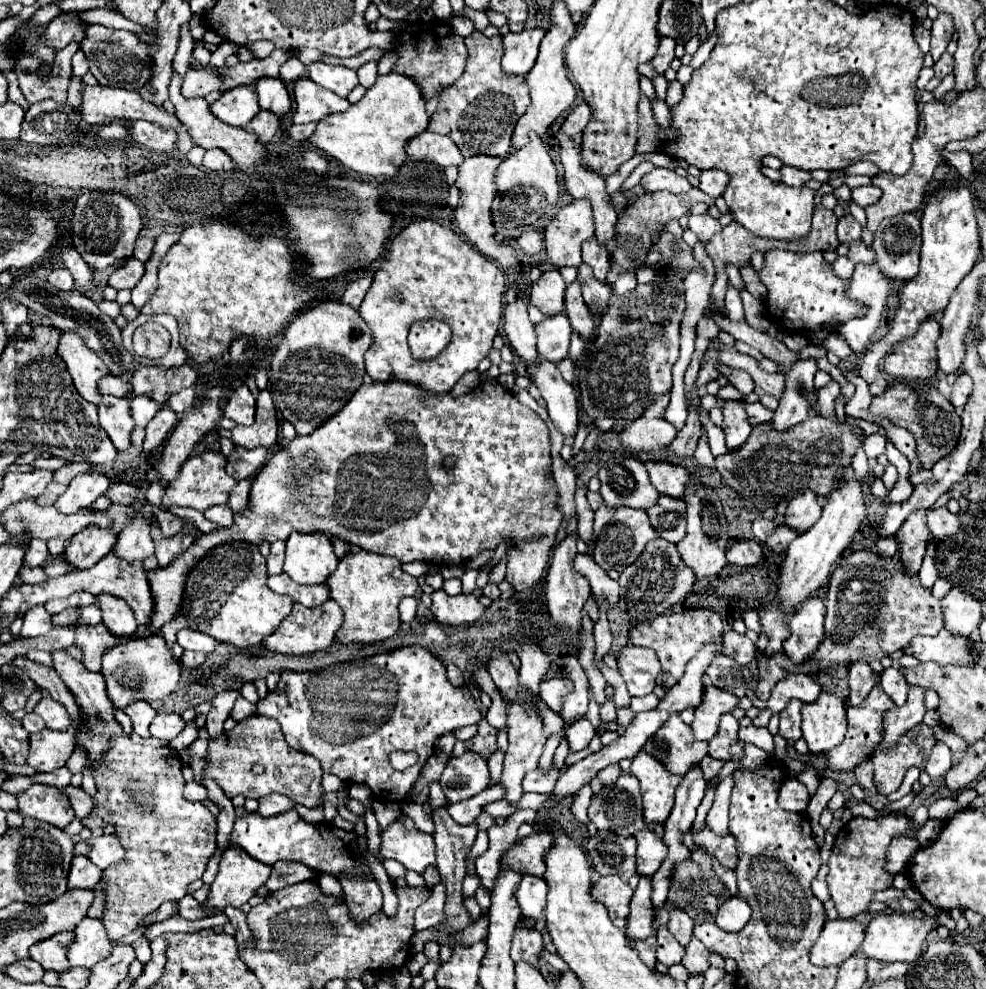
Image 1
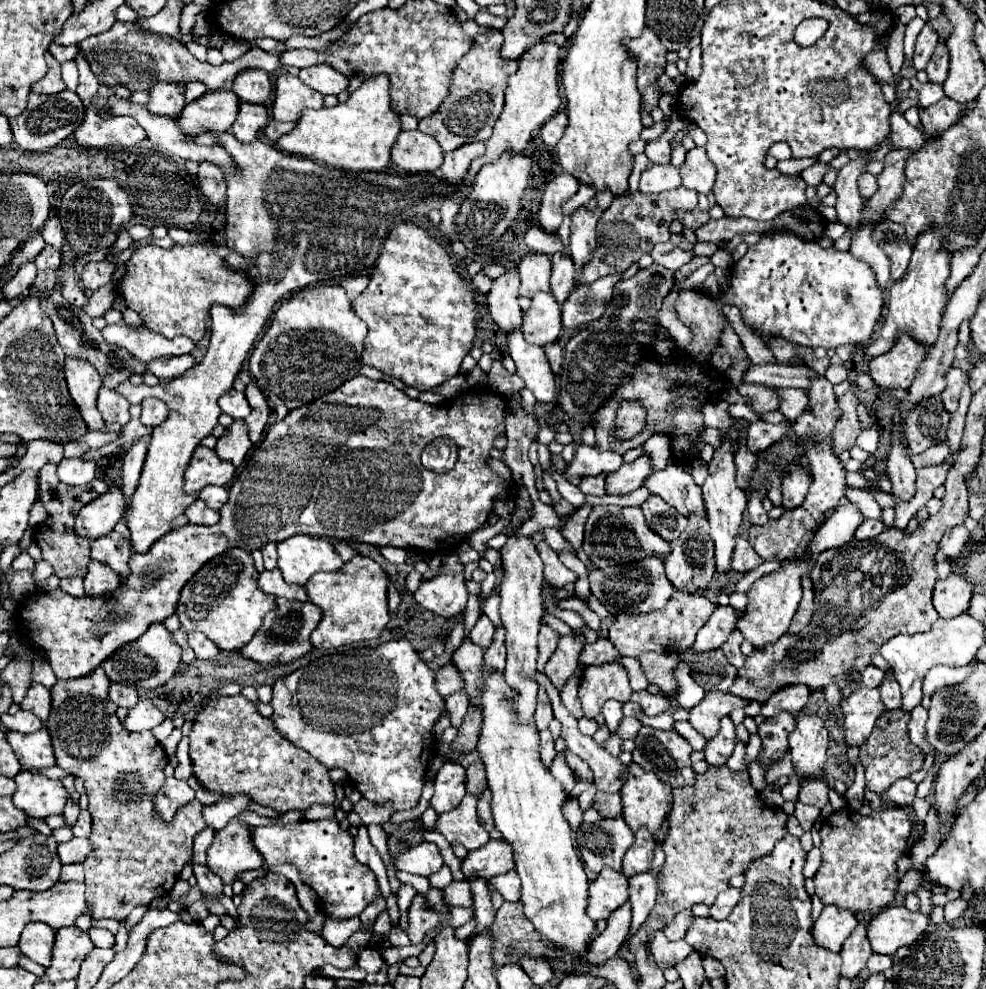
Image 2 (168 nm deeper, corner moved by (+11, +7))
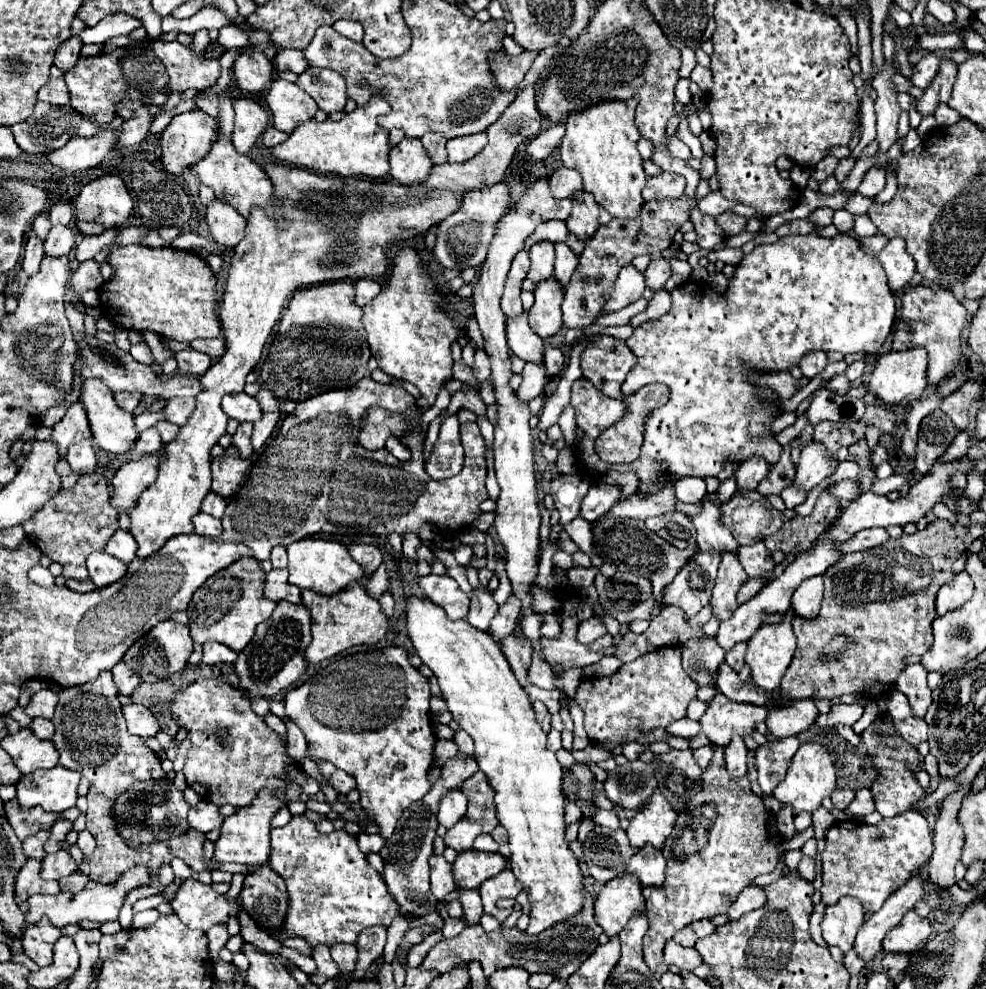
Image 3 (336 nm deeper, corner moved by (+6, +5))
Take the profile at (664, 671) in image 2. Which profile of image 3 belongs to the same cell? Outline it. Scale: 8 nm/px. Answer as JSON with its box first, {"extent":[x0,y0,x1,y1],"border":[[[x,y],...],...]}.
{"extent":[577,648,697,750],"border":[[[661,648],[623,664],[613,676],[585,678],[577,688],[577,704],[585,712],[585,732],[591,742],[611,750],[625,740],[637,740],[639,732],[649,732],[685,716],[687,704],[695,698],[697,684],[681,668],[681,648]]]}

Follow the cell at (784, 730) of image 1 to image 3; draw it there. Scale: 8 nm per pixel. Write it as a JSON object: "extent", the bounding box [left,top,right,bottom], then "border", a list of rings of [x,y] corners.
{"extent":[757,736,799,794],"border":[[[783,736],[775,742],[767,742],[759,746],[757,756],[757,772],[759,772],[759,786],[765,794],[773,794],[775,786],[785,778],[785,770],[789,768],[791,758],[799,750],[797,736]]]}

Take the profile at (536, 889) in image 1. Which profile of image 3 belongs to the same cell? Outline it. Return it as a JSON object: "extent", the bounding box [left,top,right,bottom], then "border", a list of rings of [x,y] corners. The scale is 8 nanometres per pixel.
{"extent":[479,868,523,923],"border":[[[505,868],[501,874],[489,878],[489,882],[483,882],[479,888],[479,894],[483,898],[484,912],[489,912],[500,923],[503,923],[514,910],[499,909],[496,906],[497,900],[499,898],[515,898],[521,890],[523,890],[521,882],[515,878],[515,874],[509,868]]]}

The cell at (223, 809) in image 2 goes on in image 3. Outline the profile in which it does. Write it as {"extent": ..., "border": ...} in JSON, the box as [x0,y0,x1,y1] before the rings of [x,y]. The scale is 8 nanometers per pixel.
{"extent":[189,800,225,832],"border":[[[201,800],[197,806],[193,806],[189,810],[189,826],[193,826],[195,830],[201,832],[209,832],[215,828],[221,828],[225,816],[219,812],[219,806],[215,806],[213,802],[205,802]]]}

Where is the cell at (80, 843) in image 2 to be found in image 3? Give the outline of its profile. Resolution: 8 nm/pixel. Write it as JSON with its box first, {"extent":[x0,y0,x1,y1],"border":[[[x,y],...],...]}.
{"extent":[41,850,77,880],"border":[[[59,850],[55,854],[45,854],[41,876],[49,880],[59,880],[63,876],[69,876],[73,870],[77,870],[77,862],[67,850]]]}

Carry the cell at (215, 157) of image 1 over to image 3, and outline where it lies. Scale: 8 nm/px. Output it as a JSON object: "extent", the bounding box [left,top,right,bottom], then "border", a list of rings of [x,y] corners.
{"extent":[207,198,245,248],"border":[[[213,198],[207,206],[207,222],[211,228],[211,238],[227,248],[233,248],[241,242],[245,232],[245,218],[239,210],[221,198]]]}

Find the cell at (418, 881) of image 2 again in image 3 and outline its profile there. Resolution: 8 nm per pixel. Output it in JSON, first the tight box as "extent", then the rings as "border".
{"extent":[457,890,483,926],"border":[[[457,890],[457,900],[463,906],[463,916],[465,916],[465,926],[473,926],[479,924],[479,918],[483,916],[483,904],[481,904],[481,896],[477,890]]]}

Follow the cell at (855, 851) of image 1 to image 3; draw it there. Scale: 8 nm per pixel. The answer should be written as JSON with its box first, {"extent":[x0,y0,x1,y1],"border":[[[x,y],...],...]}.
{"extent":[821,812,933,912],"border":[[[903,812],[893,818],[885,818],[879,824],[871,826],[861,820],[845,820],[833,824],[825,834],[827,848],[823,852],[823,886],[821,900],[829,906],[835,904],[841,896],[855,896],[867,912],[877,912],[885,900],[903,884],[907,884],[915,872],[919,872],[933,854],[933,838],[927,826],[927,820],[921,812]]]}

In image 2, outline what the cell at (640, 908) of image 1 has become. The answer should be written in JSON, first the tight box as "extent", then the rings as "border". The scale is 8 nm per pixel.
{"extent":[584,902,630,966],"border":[[[626,902],[622,908],[612,912],[608,918],[606,930],[592,940],[588,946],[588,952],[584,956],[586,966],[600,966],[606,960],[610,960],[622,946],[626,934],[630,930],[630,902]]]}

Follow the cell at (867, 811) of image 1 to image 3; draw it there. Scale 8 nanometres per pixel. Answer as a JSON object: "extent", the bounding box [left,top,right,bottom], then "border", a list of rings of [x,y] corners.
{"extent":[813,806,835,840],"border":[[[819,806],[815,812],[813,812],[813,826],[815,826],[815,838],[821,840],[825,834],[827,834],[827,828],[835,822],[835,816],[825,810],[823,806]]]}

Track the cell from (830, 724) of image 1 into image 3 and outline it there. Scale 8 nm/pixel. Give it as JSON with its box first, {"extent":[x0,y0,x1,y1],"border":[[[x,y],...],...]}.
{"extent":[773,740,835,812],"border":[[[809,740],[805,744],[801,744],[801,748],[797,750],[797,754],[791,760],[791,766],[787,770],[785,780],[775,788],[773,796],[783,802],[783,804],[791,804],[793,812],[813,812],[815,808],[821,806],[821,800],[825,796],[829,796],[835,788],[835,766],[831,760],[831,752],[827,750],[825,744],[817,742],[817,740]]]}

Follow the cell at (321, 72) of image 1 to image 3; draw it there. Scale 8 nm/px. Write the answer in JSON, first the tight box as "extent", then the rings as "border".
{"extent":[297,66,347,114],"border":[[[309,66],[297,80],[297,86],[303,88],[313,100],[319,104],[321,110],[327,114],[343,110],[347,102],[345,94],[345,80],[341,74],[317,66]]]}

